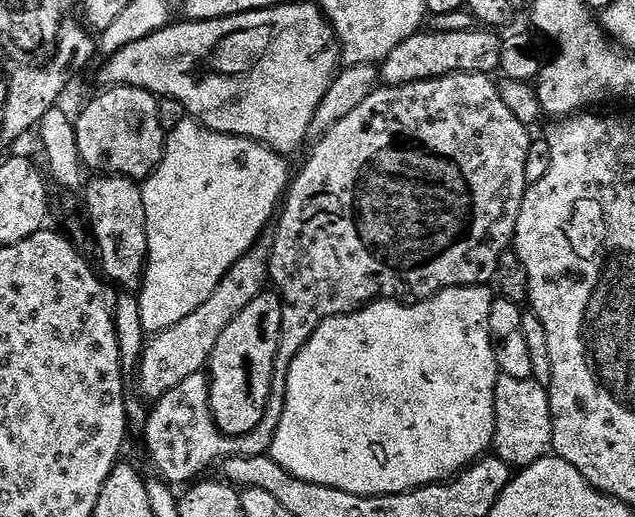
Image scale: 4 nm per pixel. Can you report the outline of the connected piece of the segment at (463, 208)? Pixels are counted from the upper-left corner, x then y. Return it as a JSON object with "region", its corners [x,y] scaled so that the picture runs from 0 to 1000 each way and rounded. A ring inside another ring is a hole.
{"region":[[[718,139],[677,155],[661,155],[646,162],[616,162],[597,166],[553,221],[543,228],[534,228],[528,244],[521,244],[512,259],[498,273],[499,279],[487,294],[480,319],[466,327],[458,354],[446,379],[446,393],[435,420],[436,443],[430,449],[430,472],[424,482],[424,538],[428,555],[443,574],[443,644],[439,646],[439,677],[430,710],[430,745],[424,776],[417,787],[417,805],[398,832],[381,843],[353,843],[335,814],[332,785],[329,783],[329,729],[321,718],[309,720],[288,731],[276,754],[263,754],[239,783],[233,799],[225,841],[228,841],[228,874],[241,896],[241,905],[252,926],[268,938],[296,938],[309,930],[318,919],[326,897],[339,890],[350,892],[362,882],[414,882],[422,876],[427,855],[433,847],[433,832],[439,824],[439,809],[446,801],[449,783],[449,721],[454,720],[458,700],[471,685],[471,677],[490,654],[501,627],[520,611],[534,611],[548,603],[557,603],[570,590],[583,588],[602,576],[639,576],[647,573],[652,582],[672,580],[683,565],[696,565],[699,557],[742,557],[764,553],[772,547],[780,530],[780,515],[786,507],[791,487],[806,474],[811,437],[817,422],[820,393],[827,381],[830,350],[827,323],[830,321],[830,290],[836,277],[835,250],[798,205],[792,205],[787,168],[776,162],[778,149],[762,139]]]}

